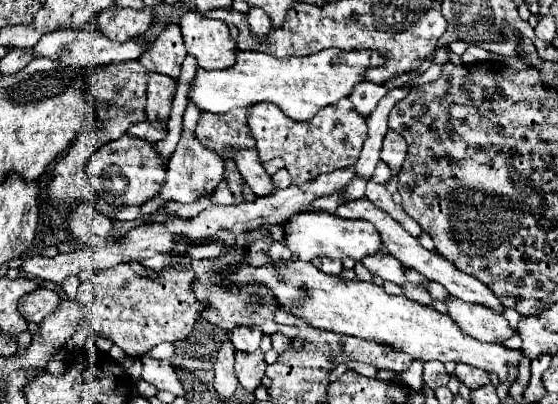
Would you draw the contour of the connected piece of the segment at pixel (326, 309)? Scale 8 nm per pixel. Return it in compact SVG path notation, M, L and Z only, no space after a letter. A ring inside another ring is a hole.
M281 259L261 267L239 263L229 267L227 271L211 275L211 281L221 289L243 287L243 285L265 285L275 295L279 309L295 315L307 325L379 343L389 343L395 349L405 351L413 359L421 361L437 359L437 361L453 361L481 367L485 371L495 373L501 383L507 383L509 369L519 367L521 361L525 359L521 349L509 349L501 343L483 343L465 335L463 331L459 331L459 327L455 327L455 321L449 315L439 313L435 307L421 305L417 301L407 299L405 295L389 295L385 293L383 287L373 283L327 275L319 271L315 265L303 261Z

